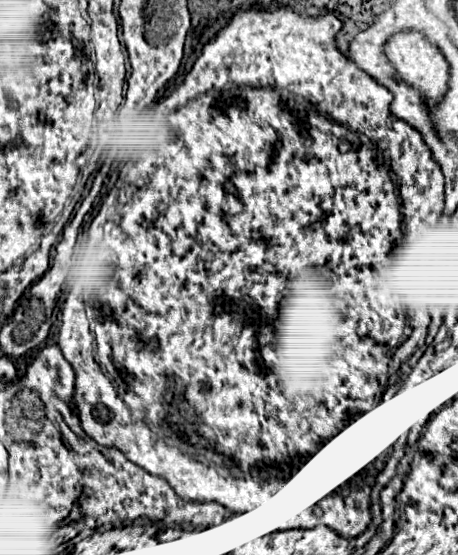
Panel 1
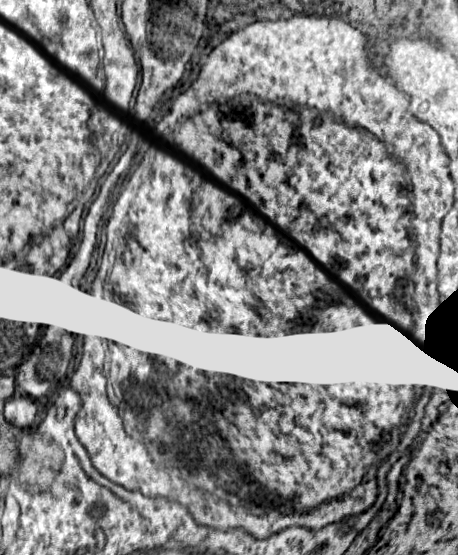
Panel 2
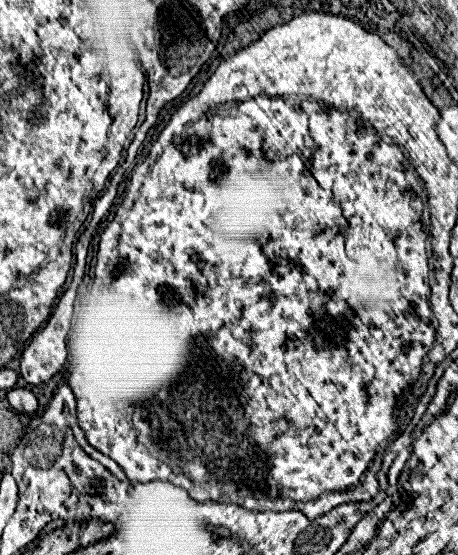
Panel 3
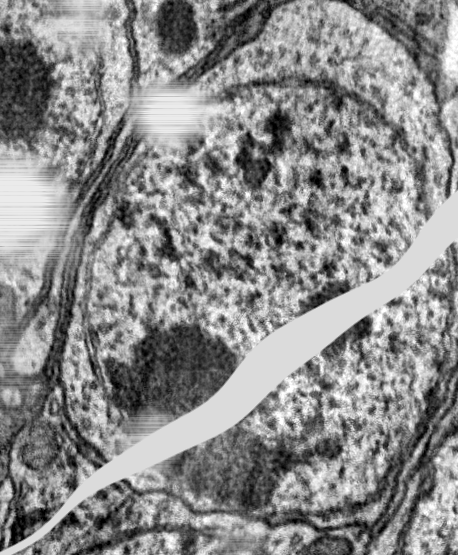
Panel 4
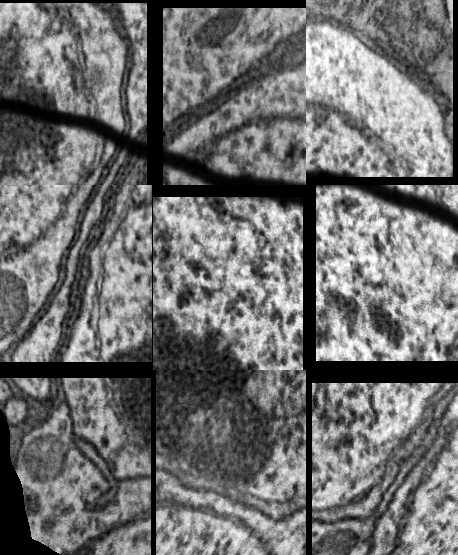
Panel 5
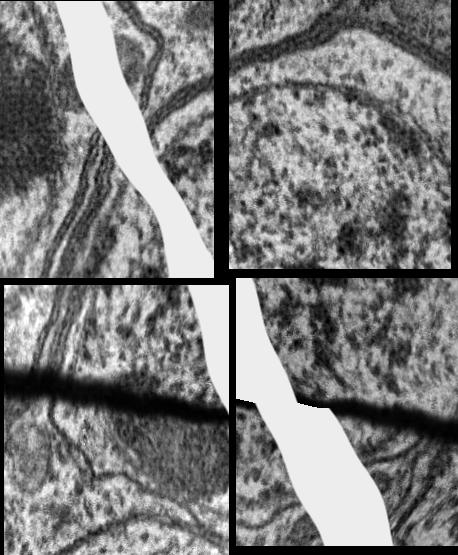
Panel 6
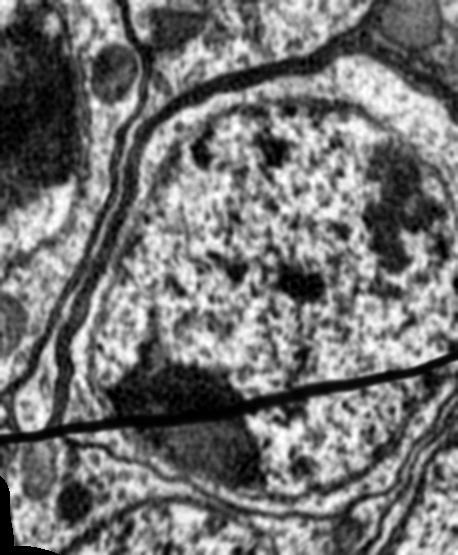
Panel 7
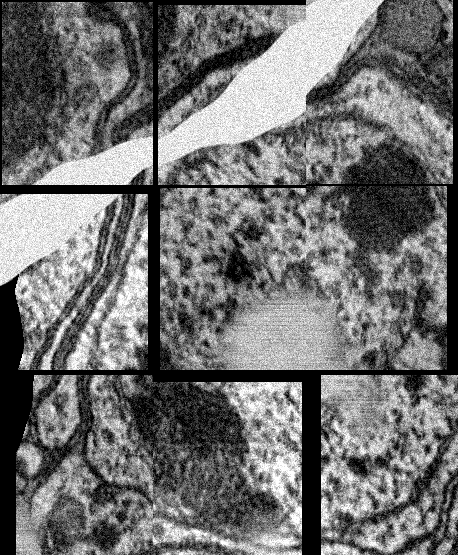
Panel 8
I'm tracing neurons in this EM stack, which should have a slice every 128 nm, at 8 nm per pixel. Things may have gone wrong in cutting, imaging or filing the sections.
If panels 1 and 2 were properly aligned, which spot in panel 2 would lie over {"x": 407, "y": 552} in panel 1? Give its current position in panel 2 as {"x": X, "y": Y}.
{"x": 401, "y": 534}

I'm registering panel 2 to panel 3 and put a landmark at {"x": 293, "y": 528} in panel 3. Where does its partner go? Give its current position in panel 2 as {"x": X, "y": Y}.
{"x": 297, "y": 544}

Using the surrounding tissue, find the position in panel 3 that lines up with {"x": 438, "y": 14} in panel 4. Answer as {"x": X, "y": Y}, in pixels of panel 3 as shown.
{"x": 455, "y": 37}

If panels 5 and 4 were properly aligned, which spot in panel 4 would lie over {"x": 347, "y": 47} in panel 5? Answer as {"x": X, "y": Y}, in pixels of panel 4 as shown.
{"x": 344, "y": 22}

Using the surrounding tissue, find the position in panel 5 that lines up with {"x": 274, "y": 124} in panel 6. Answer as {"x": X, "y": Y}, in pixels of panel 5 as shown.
{"x": 268, "y": 159}

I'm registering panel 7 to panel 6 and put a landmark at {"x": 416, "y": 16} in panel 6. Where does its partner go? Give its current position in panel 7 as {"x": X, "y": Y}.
{"x": 410, "y": 31}

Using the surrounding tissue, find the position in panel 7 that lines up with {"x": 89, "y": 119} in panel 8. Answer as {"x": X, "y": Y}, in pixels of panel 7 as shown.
{"x": 101, "y": 146}

